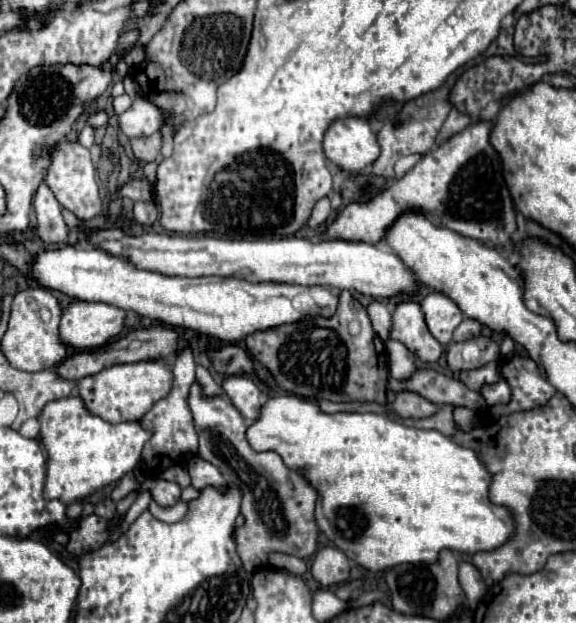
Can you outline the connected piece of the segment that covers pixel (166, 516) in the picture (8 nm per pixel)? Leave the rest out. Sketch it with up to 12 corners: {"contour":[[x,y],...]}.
{"contour":[[151,501],[149,511],[159,521],[175,523],[185,515],[187,503],[161,507]]}

